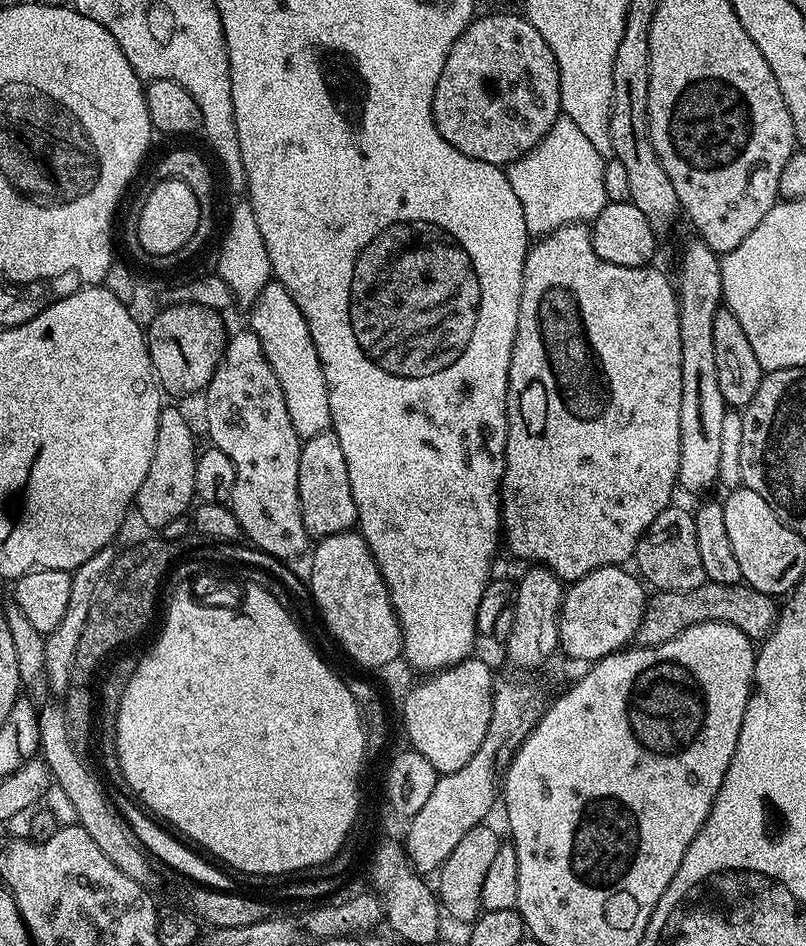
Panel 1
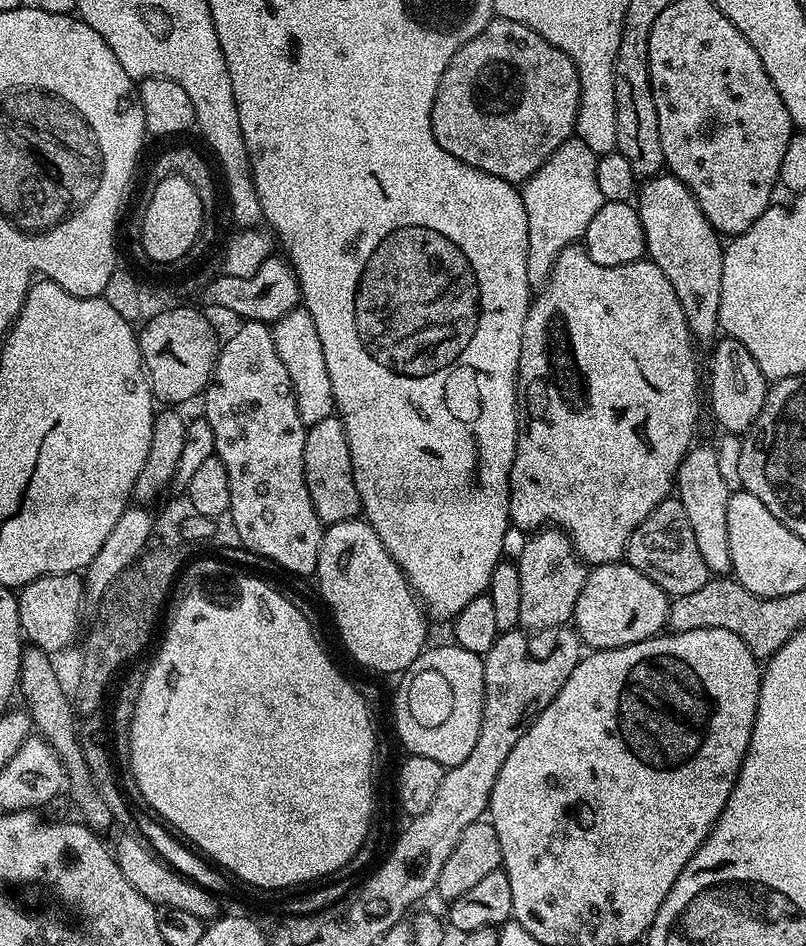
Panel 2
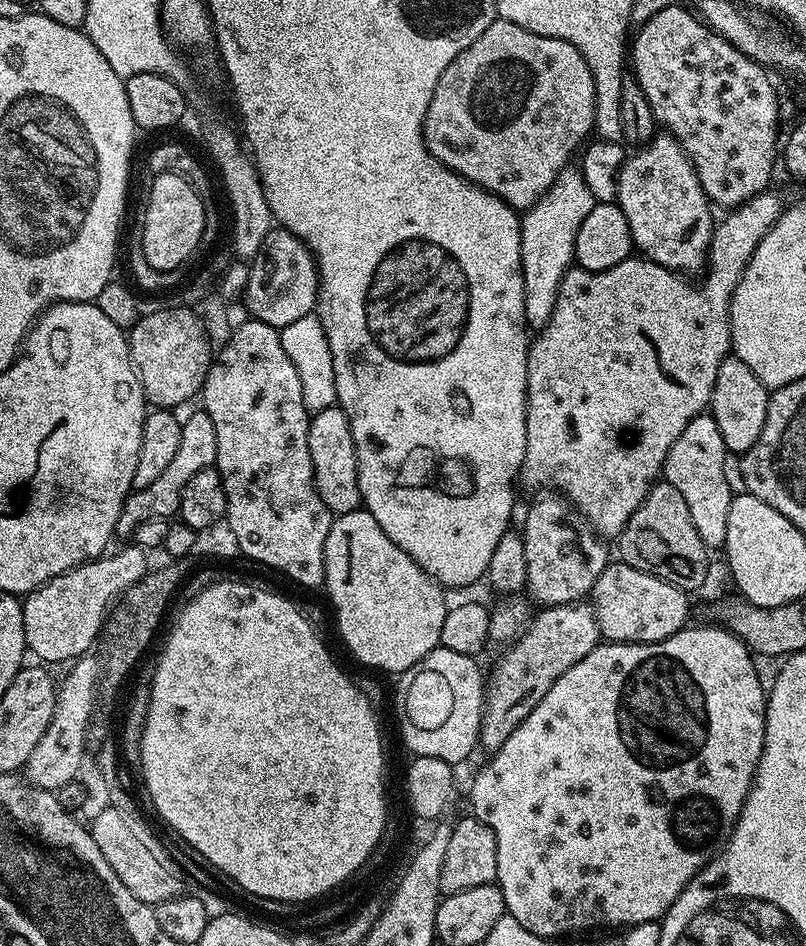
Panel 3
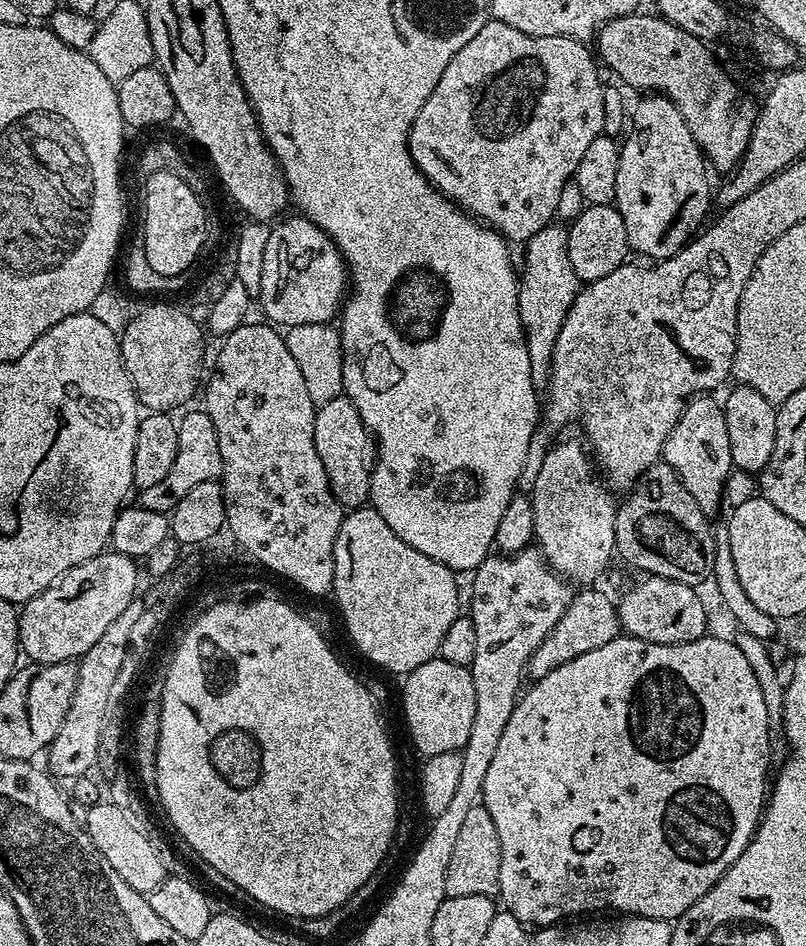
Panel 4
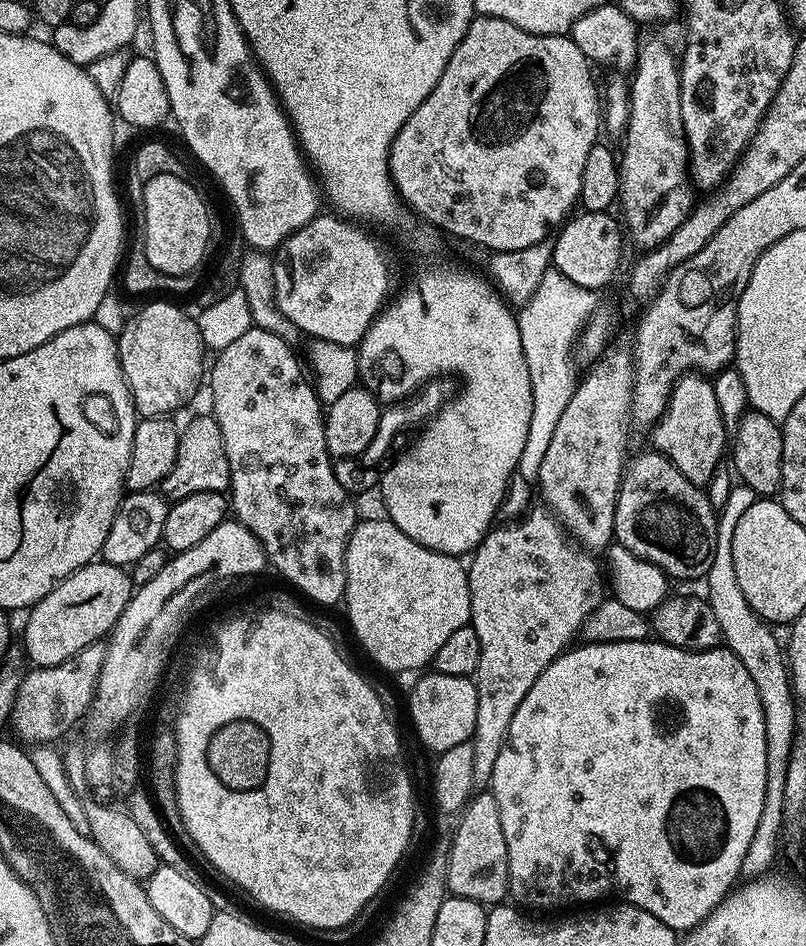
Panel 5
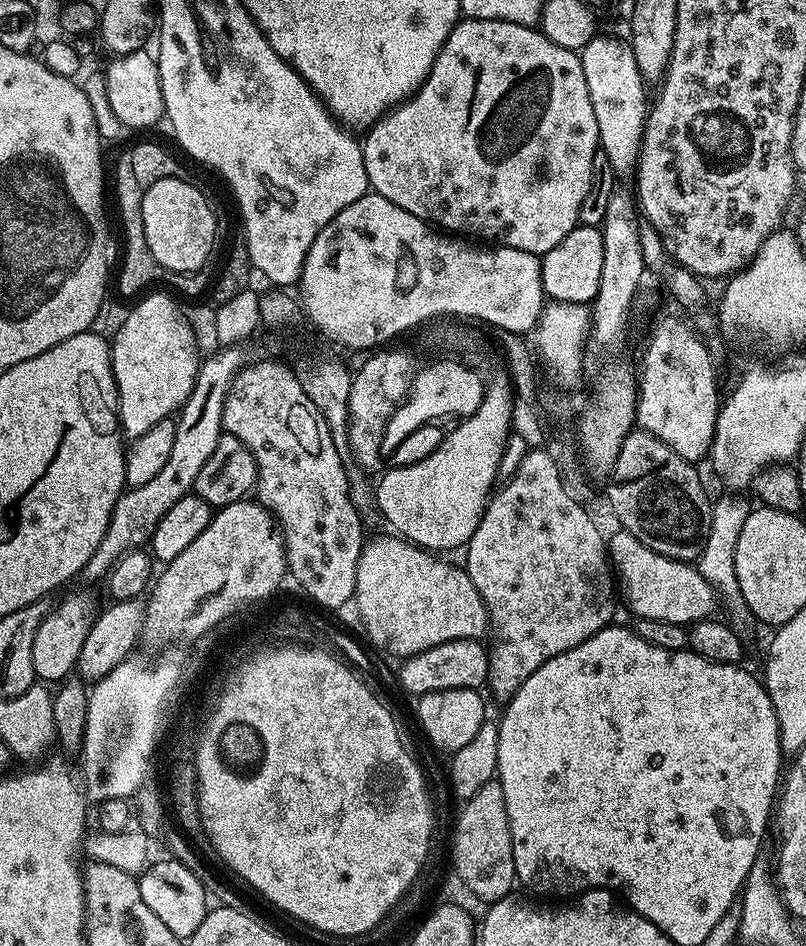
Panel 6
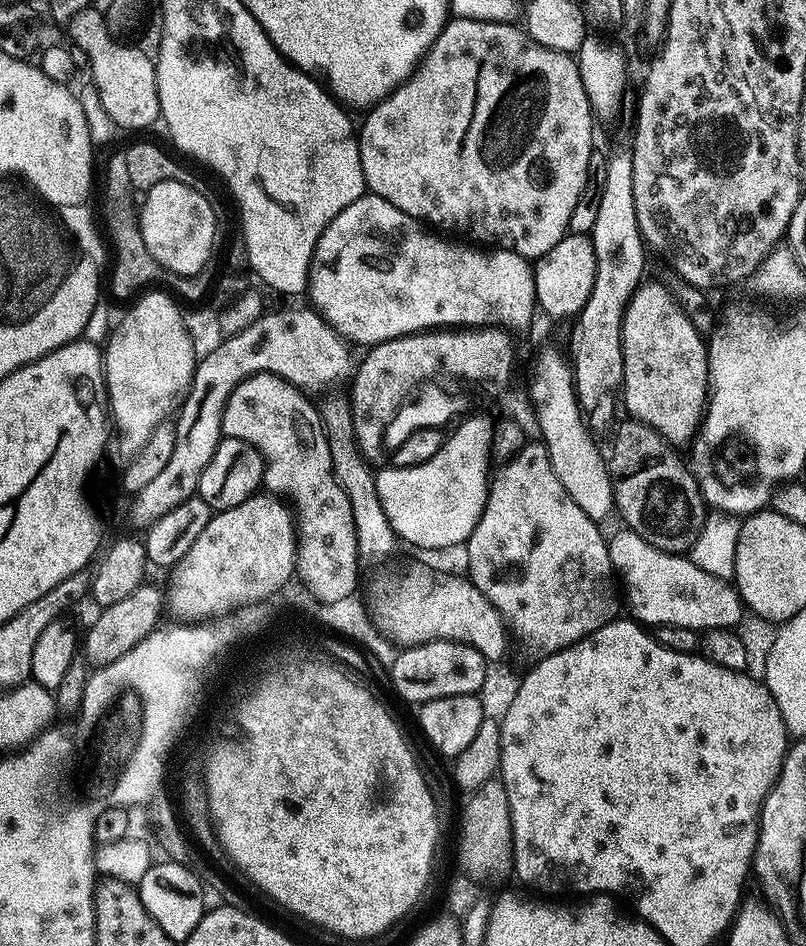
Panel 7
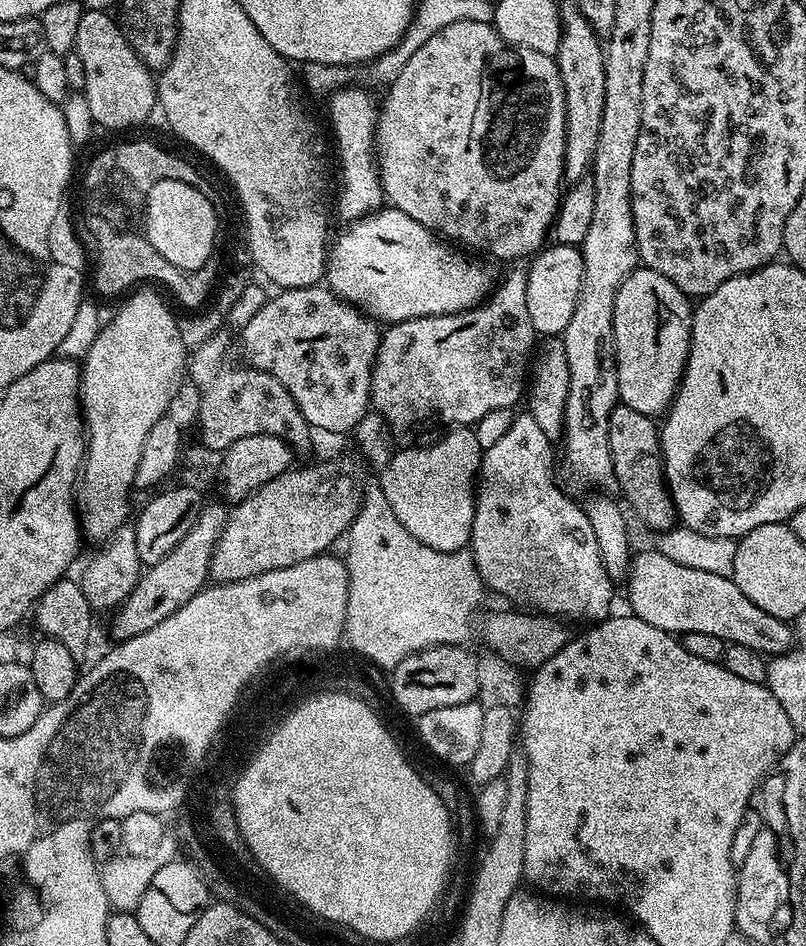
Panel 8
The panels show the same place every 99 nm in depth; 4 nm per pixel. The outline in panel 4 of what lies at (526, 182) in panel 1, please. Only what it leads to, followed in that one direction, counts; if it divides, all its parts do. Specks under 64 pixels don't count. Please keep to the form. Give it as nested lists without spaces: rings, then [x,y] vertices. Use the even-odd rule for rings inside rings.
[[[553,222],[538,230],[523,245],[524,272],[522,268],[518,280],[518,310],[524,327],[526,350],[530,354],[532,378],[537,382],[547,381],[558,330],[562,330],[562,322],[566,322],[566,314],[582,287],[582,282],[574,274],[572,259],[568,257],[568,238],[567,227],[563,223]]]

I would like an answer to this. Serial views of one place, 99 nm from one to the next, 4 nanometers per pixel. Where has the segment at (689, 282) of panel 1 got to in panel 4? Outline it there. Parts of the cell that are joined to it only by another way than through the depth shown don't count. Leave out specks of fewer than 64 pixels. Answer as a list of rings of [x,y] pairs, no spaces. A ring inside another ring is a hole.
[[[644,94],[639,98],[641,100],[632,108],[628,137],[620,144],[614,207],[622,214],[622,222],[626,222],[629,249],[649,256],[649,261],[659,262],[681,252],[684,245],[701,231],[702,225],[709,219],[708,207],[712,200],[714,204],[714,192],[708,189],[704,153],[700,151],[698,142],[694,142],[690,126],[686,126],[686,118],[682,118],[678,106],[659,94]]]

